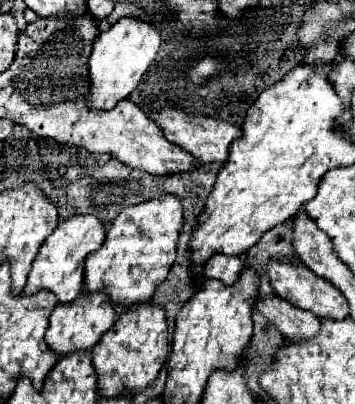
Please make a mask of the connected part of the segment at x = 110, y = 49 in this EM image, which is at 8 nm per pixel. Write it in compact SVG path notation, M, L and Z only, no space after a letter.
M121 18L109 30L101 32L93 44L89 58L89 78L91 78L91 108L111 110L117 102L129 98L137 88L139 80L155 60L161 46L161 28L155 22L145 22L141 18Z

